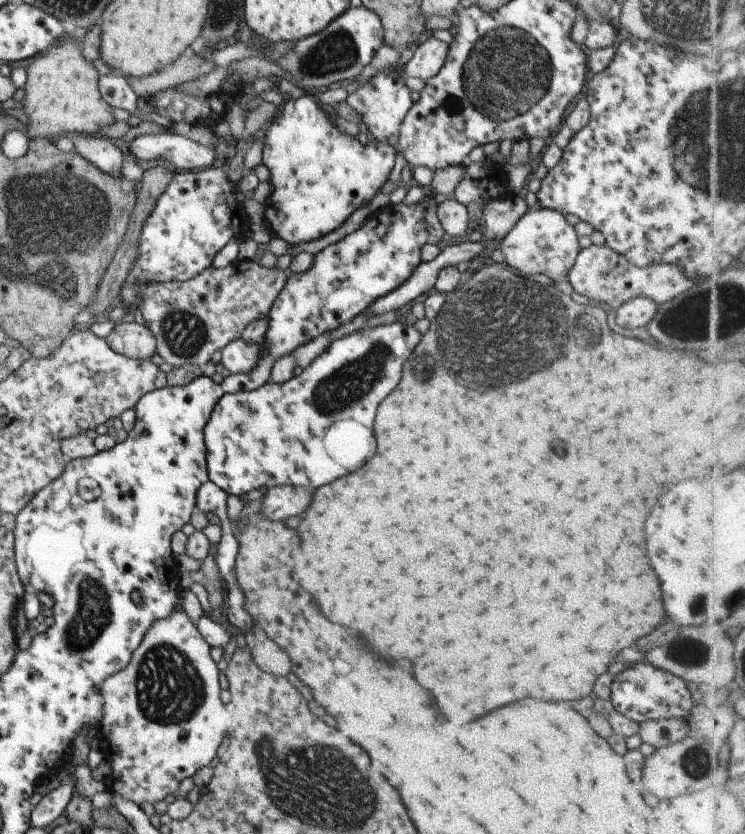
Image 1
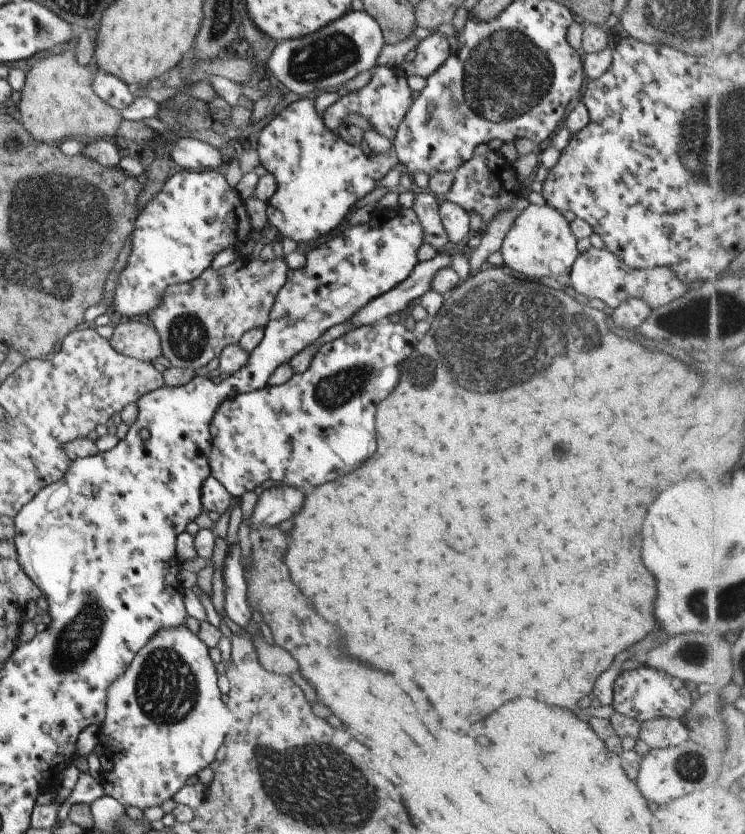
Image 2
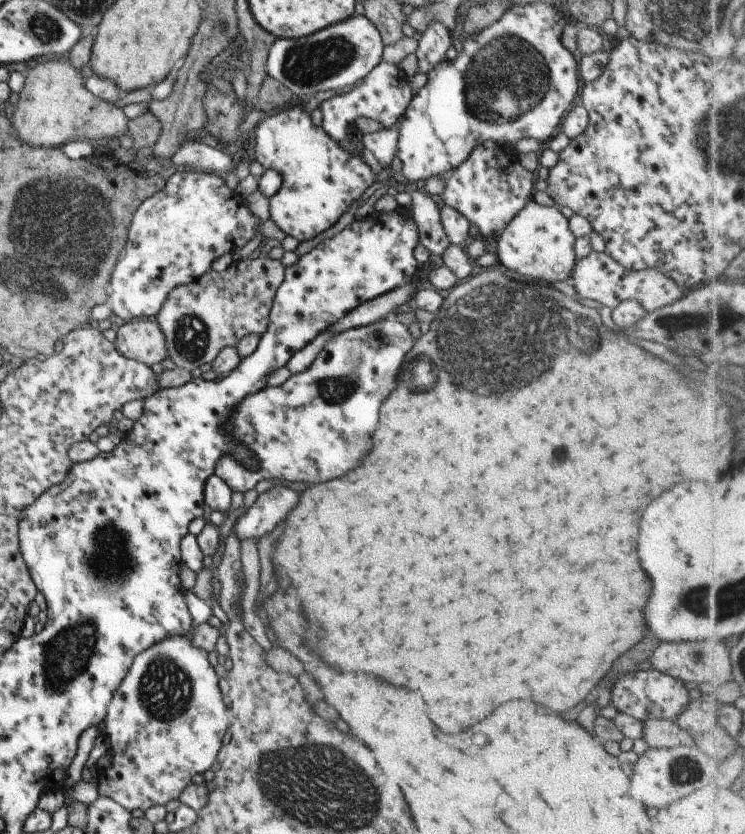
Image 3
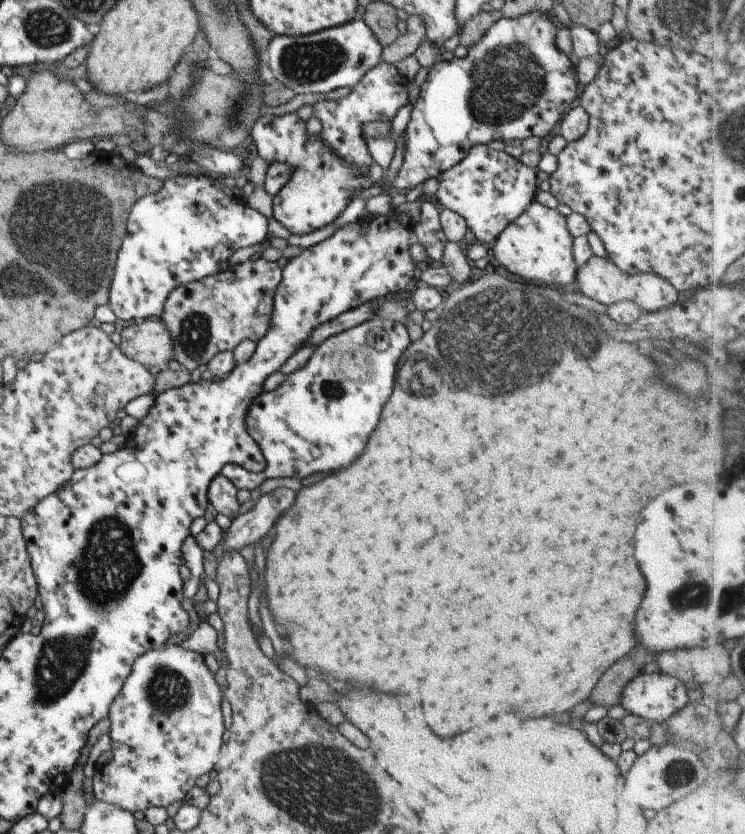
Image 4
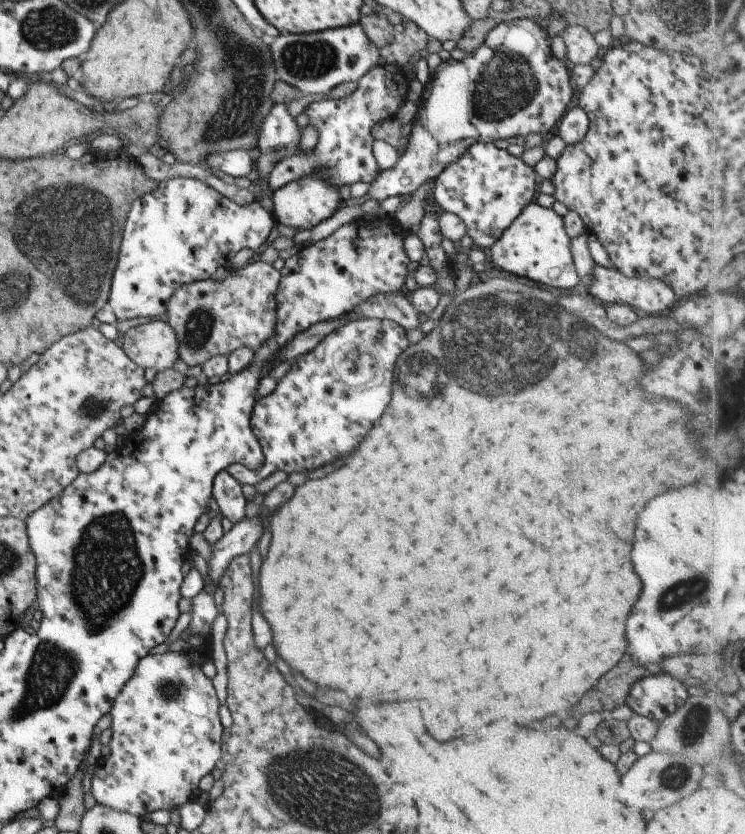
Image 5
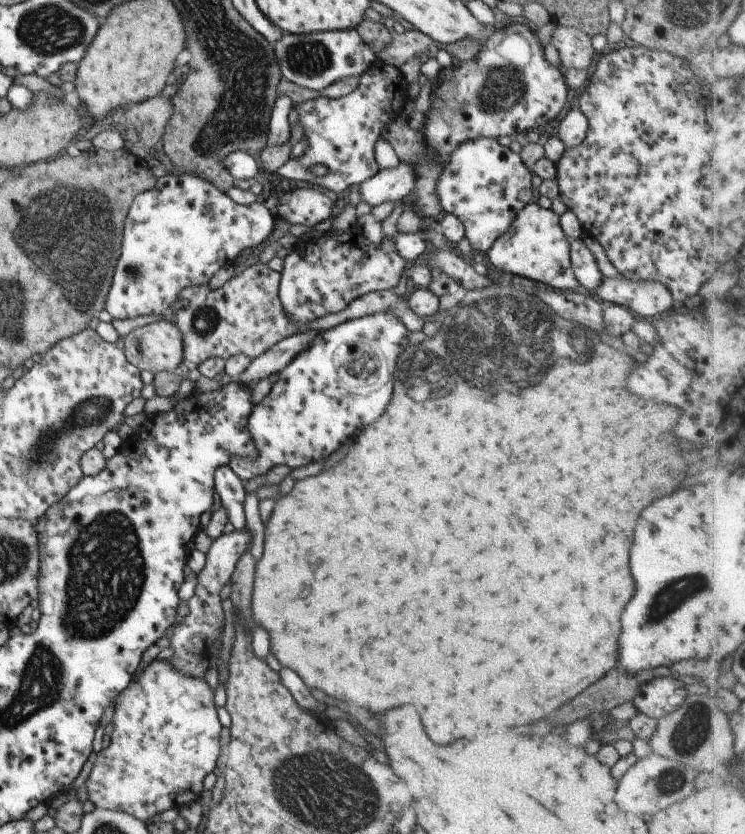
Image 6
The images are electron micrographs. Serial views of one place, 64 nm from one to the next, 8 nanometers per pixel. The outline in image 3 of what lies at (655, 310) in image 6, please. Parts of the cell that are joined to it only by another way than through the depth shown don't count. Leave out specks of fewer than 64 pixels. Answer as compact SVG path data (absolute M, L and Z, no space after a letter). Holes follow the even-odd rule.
M591 250L585 258L575 259L570 277L573 280L571 284L574 292L577 292L581 298L595 300L595 302L610 309L617 306L621 301L633 299L637 300L648 312L675 302L685 293L685 290L679 288L663 272L659 272L655 268L640 271L625 270L621 264L617 264L604 251Z

